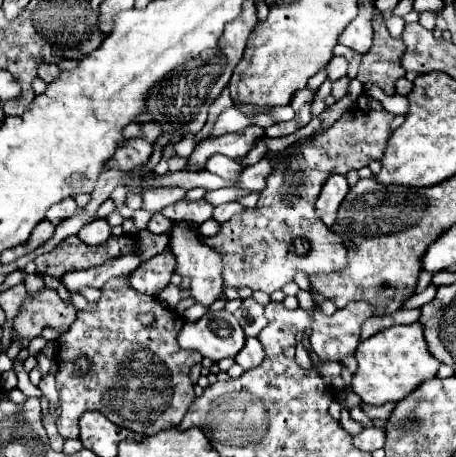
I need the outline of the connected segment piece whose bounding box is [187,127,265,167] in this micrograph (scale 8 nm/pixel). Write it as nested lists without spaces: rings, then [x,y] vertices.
[[[247,127],[247,129],[237,131],[237,133],[205,137],[195,145],[193,153],[187,157],[187,167],[203,167],[205,161],[213,153],[223,153],[231,159],[245,157],[249,153],[249,149],[255,145],[255,141],[263,135],[265,133],[261,127]]]

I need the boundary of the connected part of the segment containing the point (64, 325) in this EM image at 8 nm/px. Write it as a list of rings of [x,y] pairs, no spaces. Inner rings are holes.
[[[45,287],[35,299],[25,299],[21,305],[15,323],[13,323],[13,335],[21,337],[21,345],[29,345],[29,341],[49,325],[57,331],[67,331],[77,315],[77,309],[63,301],[57,291]]]

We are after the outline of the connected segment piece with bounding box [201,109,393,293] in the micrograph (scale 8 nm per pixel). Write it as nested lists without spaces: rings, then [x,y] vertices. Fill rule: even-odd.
[[[353,109],[343,113],[341,119],[323,133],[299,143],[291,155],[289,147],[283,153],[267,153],[273,171],[265,177],[265,187],[259,193],[257,205],[225,221],[219,235],[201,237],[221,253],[225,283],[237,289],[249,287],[273,293],[291,283],[299,271],[321,275],[345,269],[347,247],[343,239],[325,227],[315,215],[315,201],[329,175],[347,173],[351,169],[361,169],[371,161],[381,161],[391,135],[389,124],[392,119],[393,114],[385,110]],[[297,237],[311,241],[311,249],[303,257],[293,251],[293,241]]]

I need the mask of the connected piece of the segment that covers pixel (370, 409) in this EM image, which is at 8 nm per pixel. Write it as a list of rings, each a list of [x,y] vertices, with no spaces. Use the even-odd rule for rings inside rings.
[[[361,403],[359,405],[363,411],[365,411],[365,415],[369,417],[369,419],[385,419],[385,417],[389,417],[389,413],[393,411],[393,403],[387,403],[387,405],[381,405],[381,407],[375,407],[375,405],[365,405],[365,403]]]

